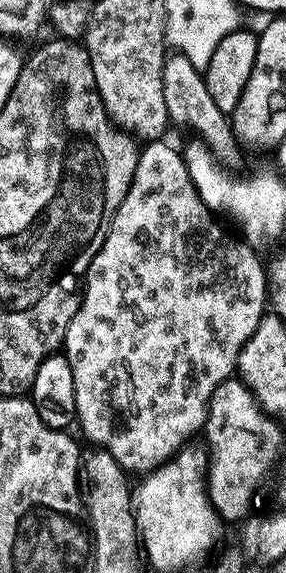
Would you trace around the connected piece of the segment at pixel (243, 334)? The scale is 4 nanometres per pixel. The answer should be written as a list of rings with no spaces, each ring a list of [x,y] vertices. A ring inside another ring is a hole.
[[[167,139],[146,142],[139,150],[133,183],[125,199],[121,199],[121,207],[117,207],[117,215],[113,215],[109,235],[101,251],[97,251],[87,272],[82,292],[83,301],[65,331],[61,349],[69,359],[69,367],[73,367],[73,388],[77,390],[75,415],[78,428],[83,428],[83,433],[91,440],[92,446],[109,451],[109,455],[113,455],[120,467],[131,475],[146,475],[159,465],[164,465],[185,443],[194,438],[191,436],[198,429],[200,432],[206,426],[211,398],[214,397],[217,387],[221,387],[221,383],[236,372],[239,353],[253,335],[253,331],[257,331],[257,323],[265,316],[269,305],[269,277],[265,272],[265,265],[259,262],[260,256],[246,240],[238,236],[230,237],[214,220],[218,221],[199,198],[199,193],[191,182],[182,152],[178,148],[174,149]]]

